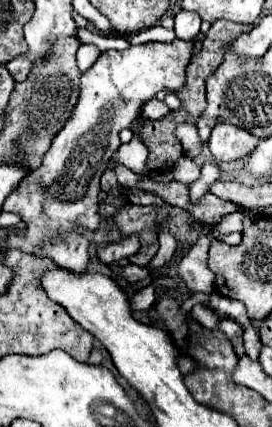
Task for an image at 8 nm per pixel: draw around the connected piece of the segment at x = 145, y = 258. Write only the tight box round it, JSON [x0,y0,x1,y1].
[114,205,158,265]

